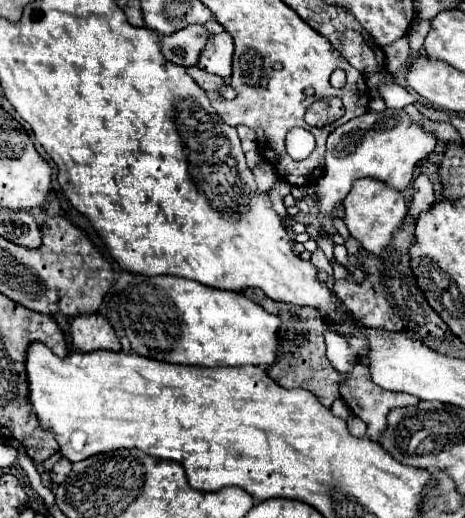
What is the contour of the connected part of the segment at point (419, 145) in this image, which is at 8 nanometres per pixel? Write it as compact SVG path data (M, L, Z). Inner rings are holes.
M404 110L366 112L364 116L352 118L350 122L334 128L326 140L324 172L310 184L314 190L314 204L324 216L332 216L334 210L344 202L352 184L360 178L376 178L390 188L404 192L412 182L412 172L418 160L426 158L436 146L436 136L424 132L410 120Z

